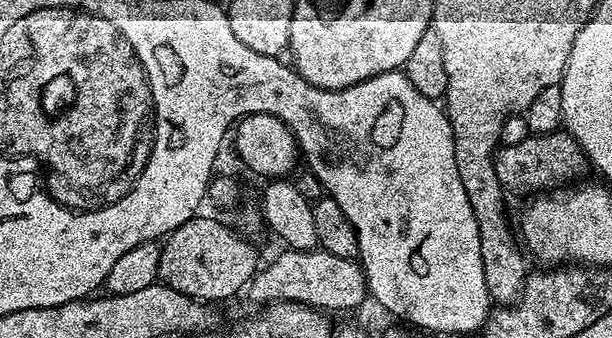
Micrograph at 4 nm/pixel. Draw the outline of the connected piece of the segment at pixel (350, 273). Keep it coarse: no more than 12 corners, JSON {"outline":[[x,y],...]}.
{"outline":[[281,249],[246,287],[253,307],[356,310],[355,258]]}

